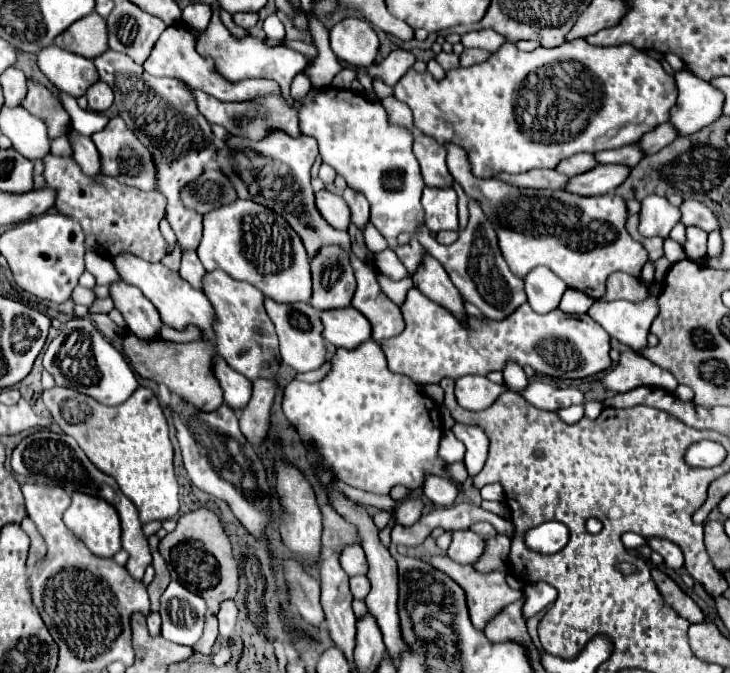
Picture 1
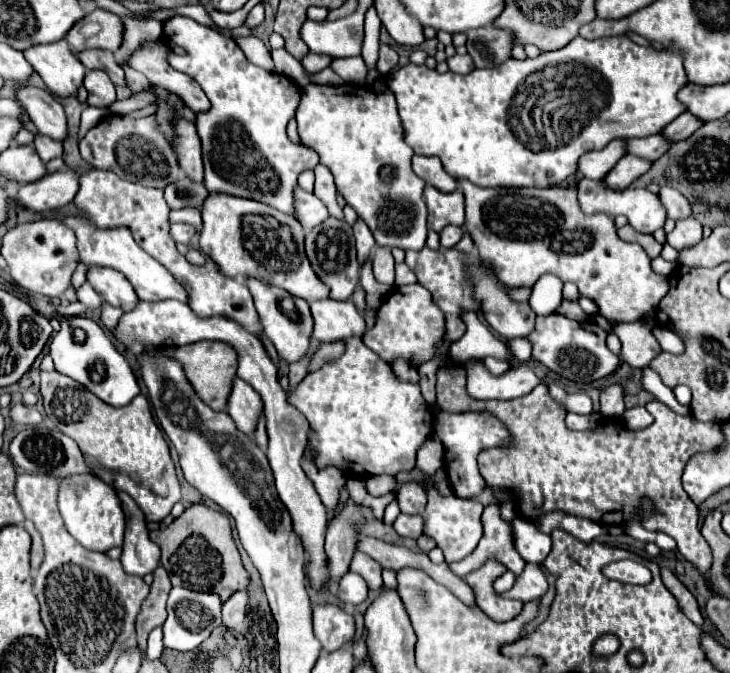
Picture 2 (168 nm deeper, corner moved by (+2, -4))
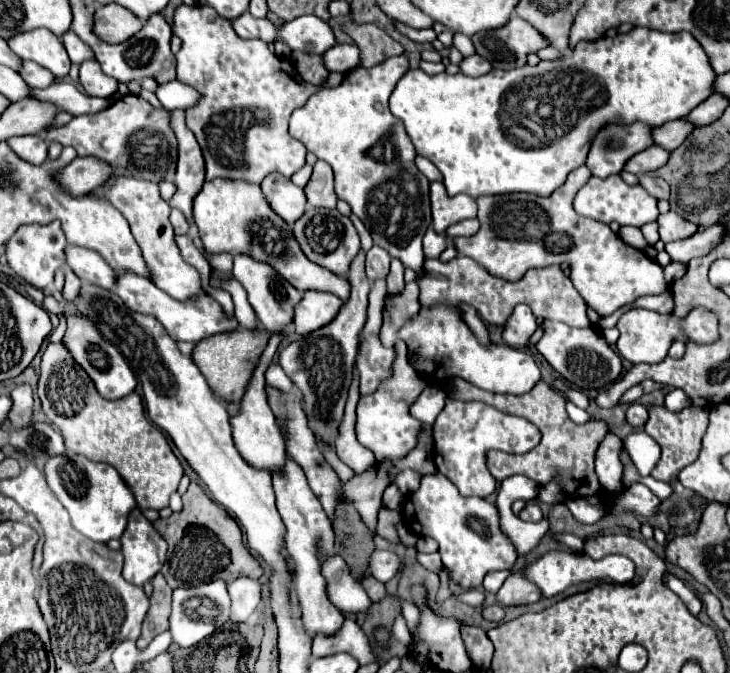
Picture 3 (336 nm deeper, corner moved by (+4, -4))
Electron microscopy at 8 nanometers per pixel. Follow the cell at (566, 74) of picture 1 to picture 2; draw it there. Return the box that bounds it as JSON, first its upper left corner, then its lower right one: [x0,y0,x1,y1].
[387,37,685,187]

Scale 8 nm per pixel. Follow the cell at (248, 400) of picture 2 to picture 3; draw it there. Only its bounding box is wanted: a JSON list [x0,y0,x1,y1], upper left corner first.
[231,334,287,473]

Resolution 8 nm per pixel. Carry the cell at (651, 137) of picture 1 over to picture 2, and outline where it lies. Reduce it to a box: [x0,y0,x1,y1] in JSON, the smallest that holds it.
[661,111,703,143]

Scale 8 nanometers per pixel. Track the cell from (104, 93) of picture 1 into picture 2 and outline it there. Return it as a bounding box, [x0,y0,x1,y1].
[83,71,115,109]

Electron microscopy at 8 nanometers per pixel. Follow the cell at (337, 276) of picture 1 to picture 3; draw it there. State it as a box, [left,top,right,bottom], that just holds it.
[291,207,359,275]

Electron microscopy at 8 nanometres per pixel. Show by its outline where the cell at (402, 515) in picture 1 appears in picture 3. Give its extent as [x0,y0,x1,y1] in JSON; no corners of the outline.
[393,469,421,495]

